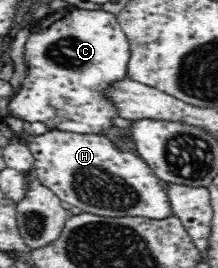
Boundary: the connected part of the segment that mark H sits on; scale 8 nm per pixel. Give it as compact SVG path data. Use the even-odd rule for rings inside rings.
M49 130L42 135L31 135L28 148L34 157L32 172L38 180L55 195L82 212L103 217L148 217L149 219L167 219L171 216L171 202L162 180L153 172L149 164L137 153L127 153L119 149L104 134L73 133L71 131Z

